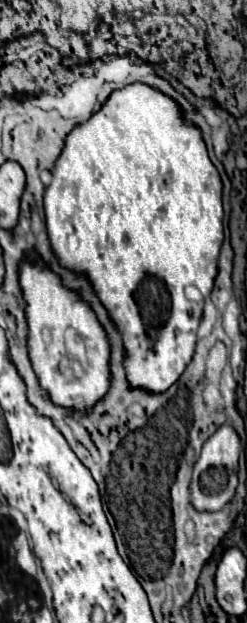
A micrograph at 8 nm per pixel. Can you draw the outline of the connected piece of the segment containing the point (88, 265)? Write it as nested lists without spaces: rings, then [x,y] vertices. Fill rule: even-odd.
[[[130,84],[122,90],[114,90],[106,104],[102,106],[100,112],[92,114],[84,124],[78,124],[70,136],[66,138],[66,148],[62,150],[62,156],[58,158],[54,172],[52,172],[52,184],[46,188],[44,194],[44,212],[46,212],[46,228],[48,228],[48,238],[52,244],[52,250],[60,262],[62,268],[68,268],[76,274],[82,274],[90,280],[94,294],[102,302],[102,306],[108,310],[110,320],[116,324],[122,344],[126,350],[124,358],[124,372],[128,380],[130,390],[144,390],[148,394],[162,394],[166,392],[186,370],[188,362],[194,356],[194,346],[196,346],[196,330],[200,324],[202,316],[202,306],[210,295],[216,272],[218,272],[218,252],[222,246],[222,182],[218,176],[218,170],[208,158],[206,144],[200,136],[200,130],[196,126],[186,126],[180,118],[180,108],[178,104],[168,98],[162,92],[146,86],[146,84]]]

